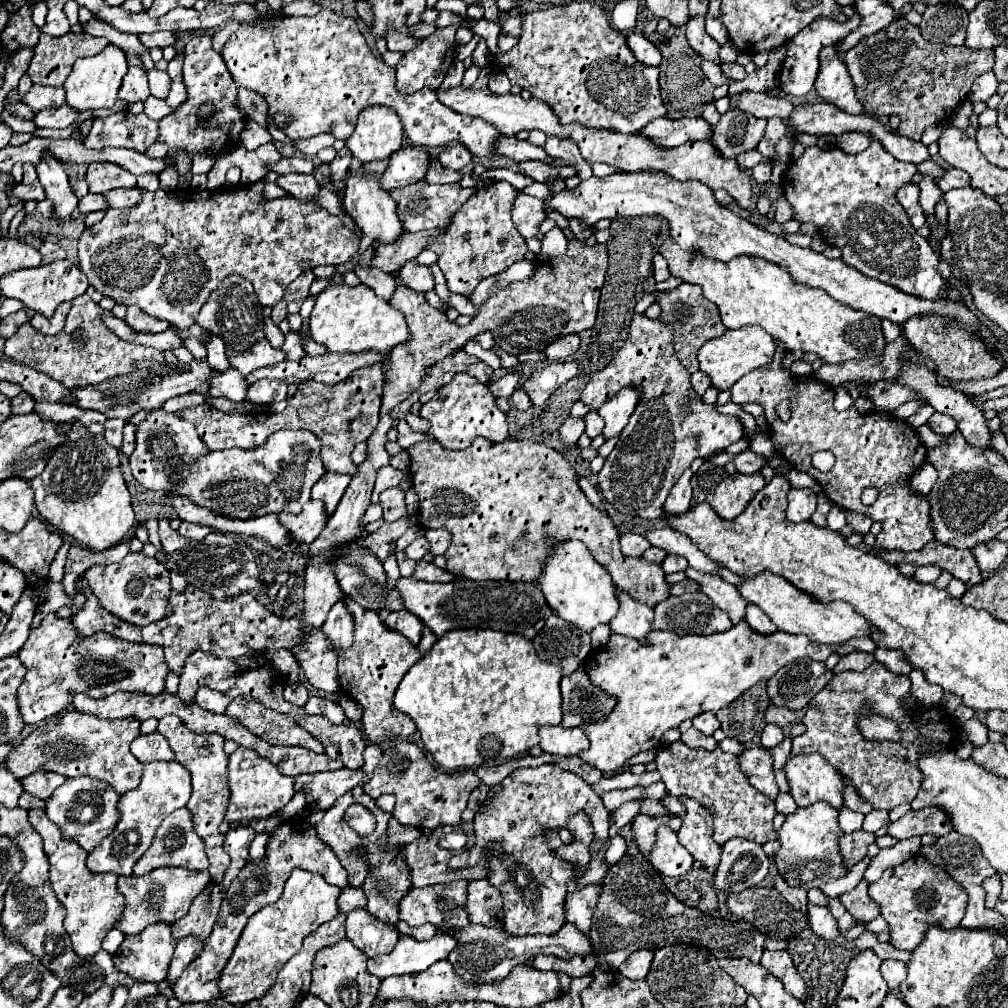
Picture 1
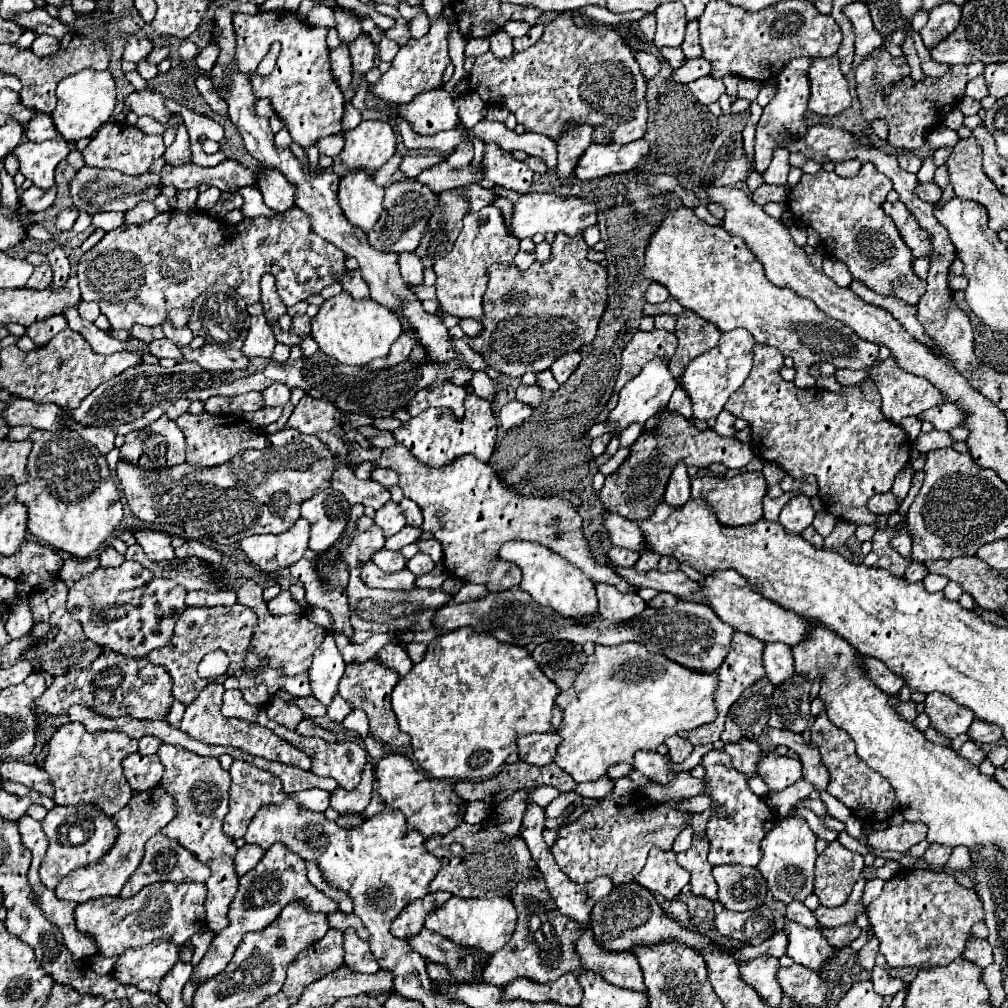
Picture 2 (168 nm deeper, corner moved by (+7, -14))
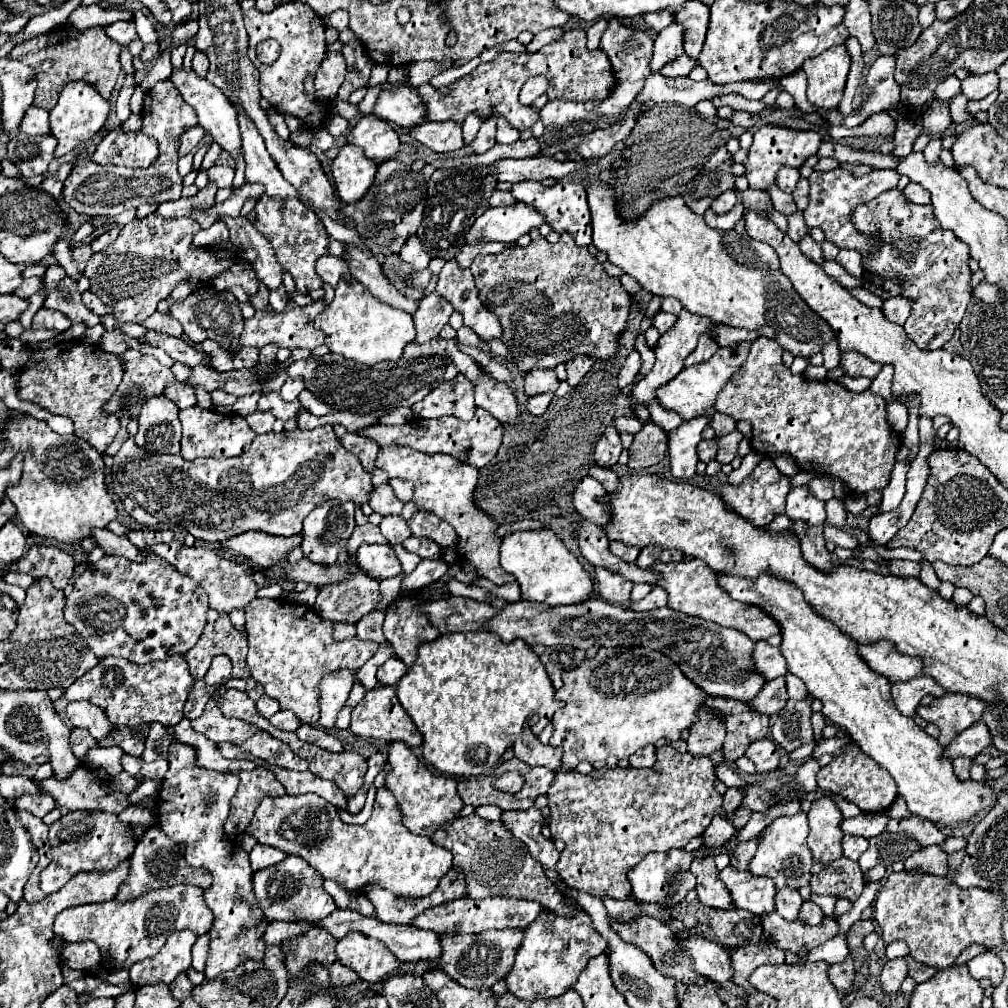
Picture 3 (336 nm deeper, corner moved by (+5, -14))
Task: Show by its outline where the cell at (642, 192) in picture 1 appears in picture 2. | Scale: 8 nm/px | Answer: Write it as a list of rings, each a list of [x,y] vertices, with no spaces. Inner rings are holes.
[[[528,193],[522,195],[516,203],[512,217],[512,231],[518,239],[532,237],[536,233],[564,233],[564,235],[580,235],[588,227],[598,223],[596,203],[590,203],[582,197],[560,197],[554,193]]]

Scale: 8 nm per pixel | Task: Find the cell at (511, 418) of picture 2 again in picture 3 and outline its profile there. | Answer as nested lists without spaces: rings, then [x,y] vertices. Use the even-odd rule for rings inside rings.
[[[542,393],[542,395],[530,397],[528,403],[526,403],[528,405],[528,411],[532,415],[544,415],[546,409],[548,409],[548,405],[550,405],[550,401],[552,401],[552,397],[554,397],[554,393]]]

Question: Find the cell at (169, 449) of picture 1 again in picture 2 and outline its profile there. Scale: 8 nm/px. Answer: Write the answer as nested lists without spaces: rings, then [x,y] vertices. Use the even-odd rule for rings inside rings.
[[[162,415],[148,427],[126,435],[120,459],[144,469],[174,467],[186,461],[186,439],[178,425]]]

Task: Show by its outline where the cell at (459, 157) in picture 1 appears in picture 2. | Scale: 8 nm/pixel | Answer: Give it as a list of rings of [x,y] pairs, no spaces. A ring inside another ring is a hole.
[[[466,143],[464,147],[458,147],[458,149],[454,149],[454,153],[450,153],[448,155],[448,159],[446,159],[446,163],[452,167],[452,169],[460,169],[460,167],[468,167],[470,165],[470,161],[472,161],[472,157],[474,157],[474,149],[472,149],[472,145],[470,143]]]

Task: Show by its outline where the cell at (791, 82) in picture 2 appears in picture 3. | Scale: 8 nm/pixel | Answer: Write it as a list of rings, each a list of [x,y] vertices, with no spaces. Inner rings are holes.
[[[764,125],[760,129],[754,131],[754,143],[748,149],[748,157],[744,161],[746,173],[744,177],[748,179],[748,185],[758,189],[758,191],[766,191],[768,187],[772,187],[776,183],[776,175],[780,171],[780,167],[802,167],[804,161],[812,155],[816,155],[818,147],[822,143],[822,137],[816,131],[792,131],[786,127],[774,127],[774,125]]]

